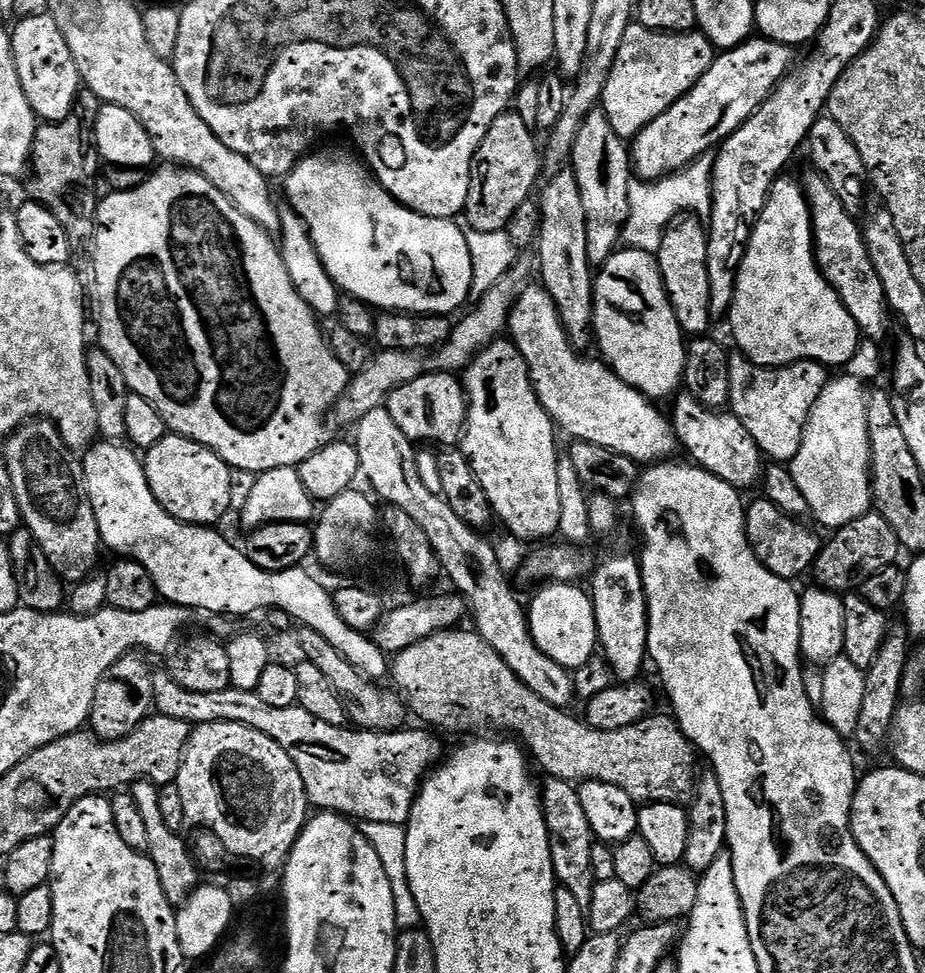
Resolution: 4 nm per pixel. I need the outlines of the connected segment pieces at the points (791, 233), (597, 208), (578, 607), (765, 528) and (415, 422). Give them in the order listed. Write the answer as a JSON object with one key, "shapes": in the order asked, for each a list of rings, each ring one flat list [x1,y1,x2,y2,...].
{"shapes":[[[788,174,781,175,780,179,774,182,774,186,768,195,766,206,758,218,758,222,752,229,752,237,748,243,748,249,744,255,744,261,740,271,736,274,736,293,732,299,730,309,730,321,732,320,732,336,736,339,736,344,741,353,765,368,783,368,786,364,796,364,799,360,819,360,825,366,839,364,845,366,855,356,857,348,862,341,862,333,859,326,850,318,850,310,842,306,838,294,826,282,826,278,820,273,820,268,816,264,816,249,812,239,812,212,808,209,808,199,804,196,804,189,799,179,791,180]],[[603,110,591,112,582,122,570,167,578,178,578,190,582,190,582,203,586,206,586,254,594,266,599,266,612,257,621,243,630,210,628,191,634,183,629,145,616,133]],[[549,583,547,586,541,587,540,592,532,600,532,608,527,609,528,624,532,628,532,637,536,639,536,644,550,658,554,658,554,662,558,662,563,668,575,670,580,668,590,659,593,659,594,653,598,648,598,633,596,630,596,615,592,609,592,597,587,591,584,592,575,583,570,584,554,584]],[[759,498,753,504,747,505,744,514,744,529,748,535,750,546,756,557,776,576,783,580,795,581,804,571,815,565,822,547,819,540,810,529,797,517,788,516,778,506,774,506,766,498]],[[425,371,394,389,388,396,386,407,390,418,398,422,398,430,413,442,429,440,432,444,444,444,440,446,459,445,468,423,468,397,463,383,451,371]]]}

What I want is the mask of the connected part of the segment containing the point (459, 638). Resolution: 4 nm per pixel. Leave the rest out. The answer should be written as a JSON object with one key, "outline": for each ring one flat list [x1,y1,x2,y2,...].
{"outline":[[445,630,442,632,435,632,430,638,422,638,422,642,414,642,414,646,406,646,406,650,395,653,394,659,390,664,390,677,394,683,395,691,404,698,407,703,407,711,417,716,421,720,421,725,427,726,432,730,439,730,444,732,468,732,464,734,484,734,487,728,493,728,493,733,508,734,504,732,513,732,515,739,526,749,527,755,536,758,540,763,540,768,551,779,554,780,570,780,573,782,583,782,586,780,597,780,603,784,610,786,618,786,622,790,626,790,626,794,630,794,630,798,639,802,641,805,645,804,678,804,683,805,685,802,693,799,698,783,698,771,696,772,696,759,698,753,694,745,688,741,686,734,680,729,679,724,671,715,659,716,653,714,647,716,644,720,639,720,634,726,626,726,623,730,598,730,592,728,583,719,580,720,576,716,571,716,571,711,559,708,558,706,550,706,550,702,546,702,546,698,538,698,538,694,534,694,534,690,530,690,525,684,520,681,518,674,514,674,514,670,510,670,510,666,506,666,506,662,502,662,502,658,498,654,498,650,494,650,494,646,490,646,490,642,486,642,480,637,479,632,469,630,469,632,460,632,461,630]]}

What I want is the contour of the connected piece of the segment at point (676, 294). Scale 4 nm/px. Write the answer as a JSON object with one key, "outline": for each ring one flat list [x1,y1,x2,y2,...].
{"outline":[[695,214,677,216,664,232,658,259,680,330,692,338,705,335,709,331,708,327,714,323,710,310,710,270,706,270,707,257,708,229,705,221]]}

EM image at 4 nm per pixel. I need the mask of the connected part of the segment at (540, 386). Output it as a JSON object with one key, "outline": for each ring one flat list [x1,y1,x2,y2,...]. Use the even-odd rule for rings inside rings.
{"outline":[[531,286,525,287,523,291,517,295,516,304,512,308,511,314,509,314,507,331,510,333,510,339,515,344,516,349,522,354,522,358,528,363,528,371,532,374,532,384,536,387,536,393,538,398,542,402,542,406,548,412,548,416,553,420,561,429,564,428,572,435,573,441,585,440,586,442,594,442,594,446,606,446,610,450,614,450,618,454,626,454,626,458,636,461,641,466,651,466,657,462,664,462,669,459,668,456,672,451,677,451,678,441,676,439,675,431,670,423,669,417,664,416,659,412,657,405,653,401,649,400,648,397,643,396,637,388,631,388,626,382,622,382,622,378,618,378,615,372,612,371,611,367,603,359,595,358,596,360,584,360,585,358,581,353,577,352,572,347,571,342,568,341,568,335,564,329,564,323,560,320,558,310,554,306,554,298,550,296,547,290,542,286,535,286,536,288,530,288]]}

